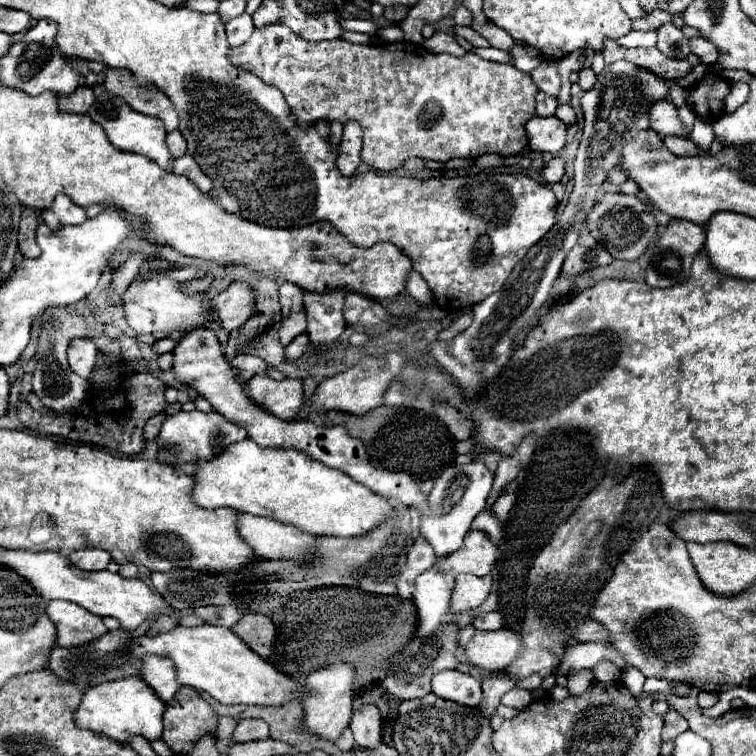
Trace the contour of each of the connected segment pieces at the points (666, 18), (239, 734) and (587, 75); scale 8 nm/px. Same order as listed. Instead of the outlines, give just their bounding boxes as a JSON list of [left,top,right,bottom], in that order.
[[632,9,674,31],[234,720,268,742],[578,68,596,90]]

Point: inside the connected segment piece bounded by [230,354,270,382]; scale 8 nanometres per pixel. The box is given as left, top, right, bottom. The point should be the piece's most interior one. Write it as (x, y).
(249, 366)

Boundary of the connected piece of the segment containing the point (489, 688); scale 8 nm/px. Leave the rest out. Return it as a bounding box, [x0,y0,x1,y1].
[478,674,516,718]

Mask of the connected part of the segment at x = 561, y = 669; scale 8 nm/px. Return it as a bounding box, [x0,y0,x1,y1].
[556,642,628,676]

